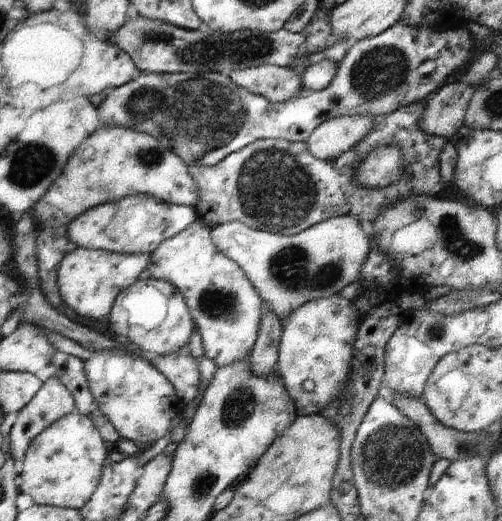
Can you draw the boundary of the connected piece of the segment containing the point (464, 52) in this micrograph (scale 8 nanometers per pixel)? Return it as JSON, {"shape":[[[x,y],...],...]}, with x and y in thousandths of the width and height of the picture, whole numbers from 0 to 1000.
{"shape":[[[791,42],[779,54],[773,54],[767,61],[761,61],[751,69],[705,81],[691,98],[691,104],[671,121],[673,129],[665,152],[649,171],[604,179],[594,186],[564,194],[562,198],[542,198],[526,184],[510,182],[508,179],[496,177],[490,169],[468,161],[452,142],[432,140],[428,136],[406,140],[279,140],[255,159],[227,169],[211,180],[209,192],[201,198],[201,207],[197,209],[197,223],[201,223],[203,238],[253,240],[257,246],[267,246],[271,251],[297,255],[313,269],[319,269],[331,286],[341,286],[341,292],[347,292],[357,299],[375,321],[392,315],[428,319],[454,296],[480,288],[486,280],[492,280],[510,269],[560,265],[580,273],[604,271],[608,274],[616,265],[620,251],[625,251],[627,246],[655,228],[681,225],[683,221],[689,225],[719,221],[755,228],[801,203],[843,194],[855,180],[863,180],[875,167],[882,165],[884,152],[888,152],[890,144],[896,144],[902,136],[918,134],[922,127],[930,129],[930,123],[934,123],[942,107],[946,107],[946,100],[956,98],[948,96],[940,81],[946,79],[914,50],[902,52],[898,48],[894,56],[875,58],[875,54],[867,54],[865,50],[851,54],[847,48],[805,48],[803,44]]]}

